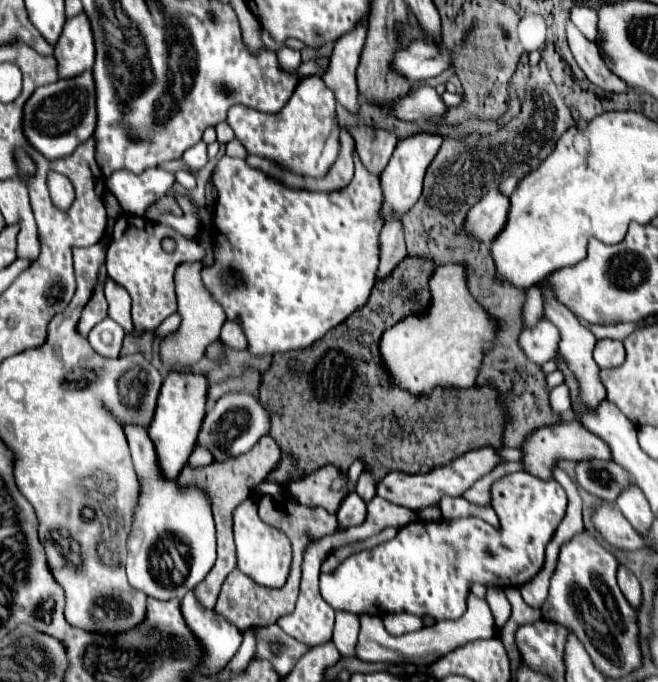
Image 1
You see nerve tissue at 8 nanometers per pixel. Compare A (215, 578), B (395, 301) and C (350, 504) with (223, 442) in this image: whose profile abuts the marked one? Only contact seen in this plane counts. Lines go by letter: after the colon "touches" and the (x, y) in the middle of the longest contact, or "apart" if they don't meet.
A: touches (243, 453)
B: touches (270, 413)
C: apart

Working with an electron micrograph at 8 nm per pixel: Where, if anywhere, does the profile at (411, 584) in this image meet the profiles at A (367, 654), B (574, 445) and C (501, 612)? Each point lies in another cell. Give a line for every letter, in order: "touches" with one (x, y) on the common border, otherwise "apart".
A: touches (456, 618)
B: touches (537, 476)
C: touches (494, 585)

